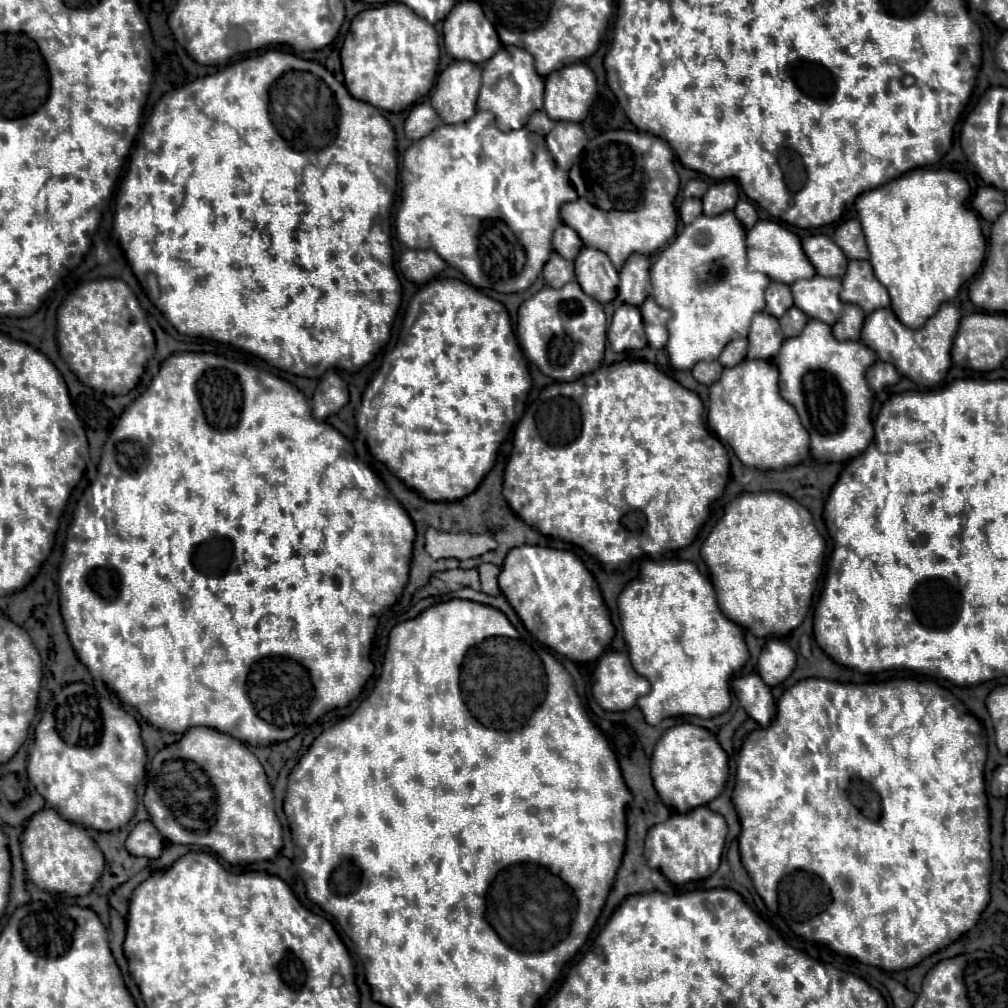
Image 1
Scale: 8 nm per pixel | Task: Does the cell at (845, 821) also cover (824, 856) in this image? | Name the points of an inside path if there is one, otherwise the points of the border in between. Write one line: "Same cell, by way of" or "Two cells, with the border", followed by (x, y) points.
Same cell, by way of (826, 857)

